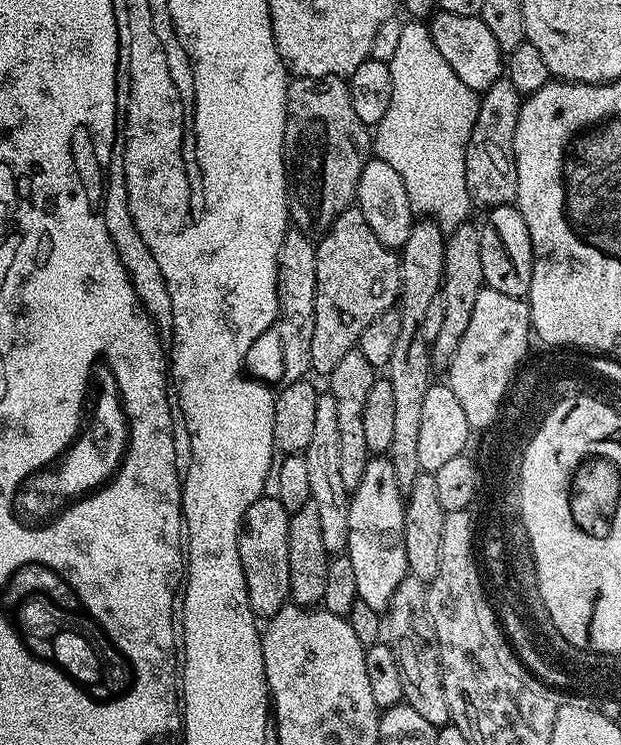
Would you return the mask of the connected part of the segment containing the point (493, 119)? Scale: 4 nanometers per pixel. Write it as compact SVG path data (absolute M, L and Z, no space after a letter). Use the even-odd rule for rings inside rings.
M500 78L486 88L480 96L478 118L466 146L466 190L470 190L470 198L477 209L491 210L513 203L518 194L514 130L518 126L522 94L507 78Z

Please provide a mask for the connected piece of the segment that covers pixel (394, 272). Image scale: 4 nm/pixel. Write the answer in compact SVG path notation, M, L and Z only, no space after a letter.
M359 207L347 208L319 237L316 244L316 313L314 338L310 342L312 372L324 378L331 377L334 366L338 366L344 355L359 345L362 330L366 330L366 326L370 326L378 314L389 311L397 303L399 294L399 255L374 238L374 230L366 226L366 218L362 218Z

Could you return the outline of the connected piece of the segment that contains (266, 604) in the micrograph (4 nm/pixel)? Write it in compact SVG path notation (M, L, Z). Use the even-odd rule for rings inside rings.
M260 496L246 510L244 515L244 523L240 525L240 541L238 542L238 558L242 562L242 574L246 578L246 590L250 598L250 606L252 612L257 618L271 618L274 614L278 614L278 610L282 610L282 606L289 603L290 600L290 522L288 521L290 513L286 510L286 506L282 506L282 502L277 500L275 496Z

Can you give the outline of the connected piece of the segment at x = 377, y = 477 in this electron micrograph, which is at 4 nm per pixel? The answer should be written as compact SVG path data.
M376 454L369 459L366 471L362 474L362 482L350 493L350 538L348 539L347 556L350 566L354 566L354 582L358 585L358 599L366 602L373 610L381 614L387 613L390 598L394 598L394 590L398 590L398 582L408 575L406 566L406 542L404 541L404 501L405 493L398 486L398 474L394 474L394 466L387 455Z

